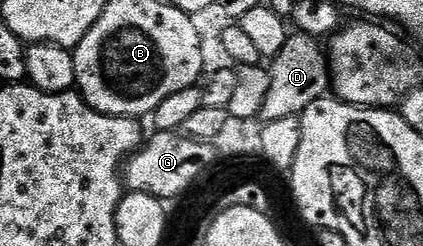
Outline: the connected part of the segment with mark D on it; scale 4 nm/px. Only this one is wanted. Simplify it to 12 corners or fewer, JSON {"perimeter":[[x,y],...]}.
{"perimeter":[[294,32],[272,58],[262,122],[298,116],[331,85],[318,38]]}

